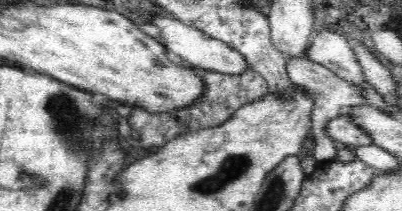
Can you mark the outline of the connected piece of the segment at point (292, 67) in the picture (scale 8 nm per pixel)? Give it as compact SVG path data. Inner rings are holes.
M295 56L294 59L287 59L286 70L291 82L300 89L308 91L308 95L312 95L312 99L314 99L311 137L314 138L316 146L314 147L313 157L317 163L334 160L339 150L335 147L335 140L327 135L327 123L329 123L329 119L335 119L339 115L347 113L349 107L365 106L364 91L356 83L344 81L343 78L335 75L330 69L309 60L307 56Z

